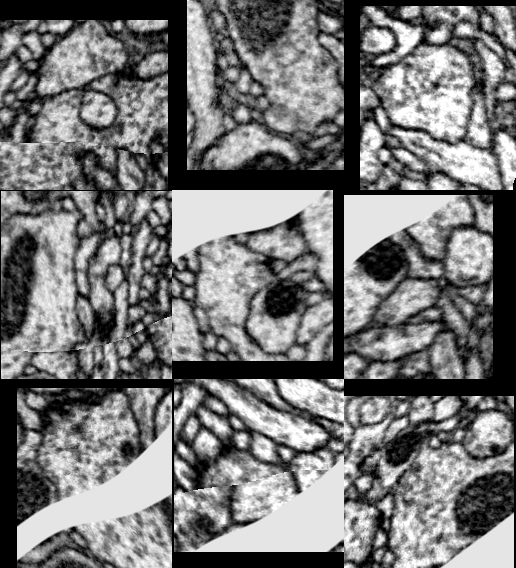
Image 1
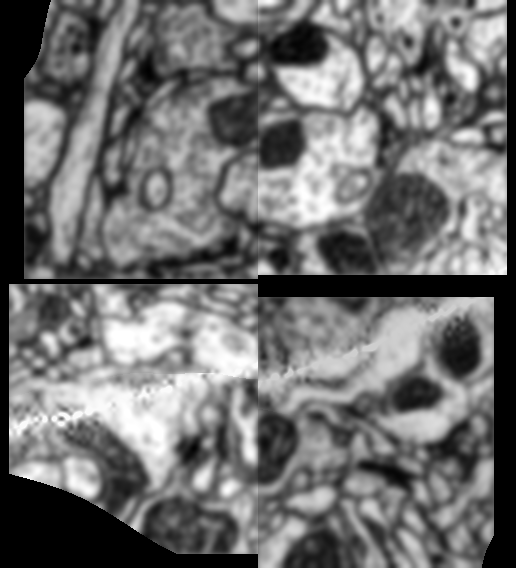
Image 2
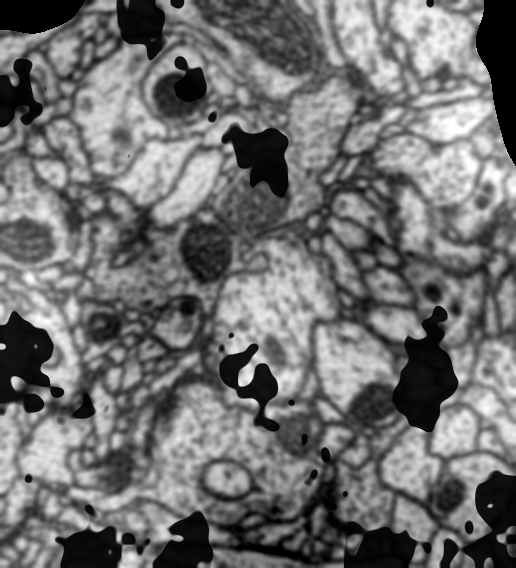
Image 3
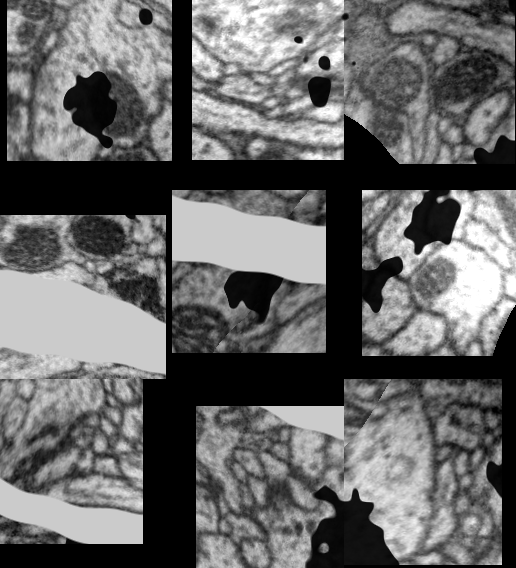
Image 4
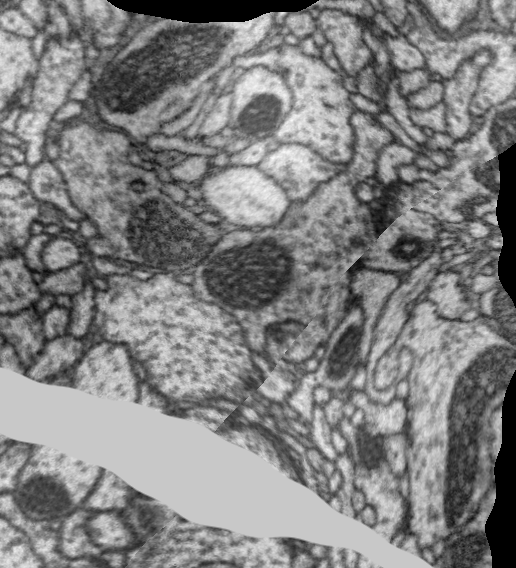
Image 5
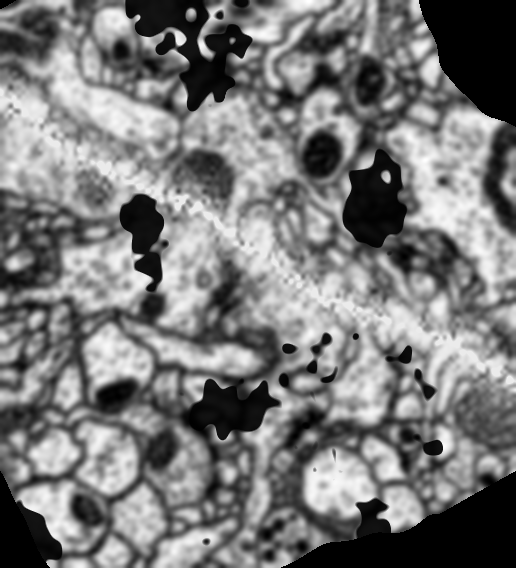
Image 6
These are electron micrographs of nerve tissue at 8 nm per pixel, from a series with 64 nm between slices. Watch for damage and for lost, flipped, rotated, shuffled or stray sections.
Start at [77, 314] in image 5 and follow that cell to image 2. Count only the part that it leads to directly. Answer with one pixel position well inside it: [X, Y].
[396, 111]

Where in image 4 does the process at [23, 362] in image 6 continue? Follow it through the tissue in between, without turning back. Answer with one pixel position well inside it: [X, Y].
[246, 528]

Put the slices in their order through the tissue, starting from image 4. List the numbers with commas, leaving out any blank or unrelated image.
4, 2, 3, 5, 1, 6

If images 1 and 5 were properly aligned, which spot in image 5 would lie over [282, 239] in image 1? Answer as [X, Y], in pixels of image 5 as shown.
[284, 163]

